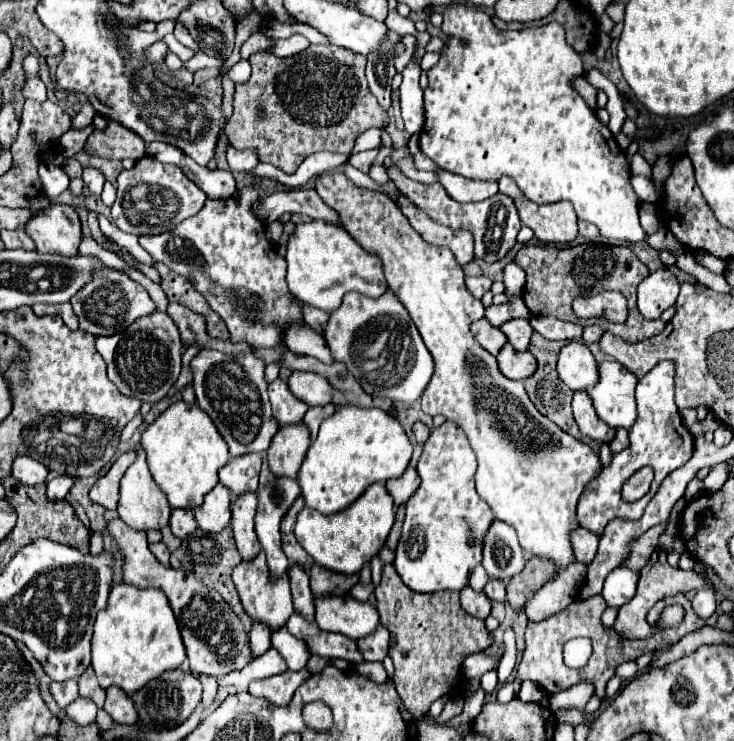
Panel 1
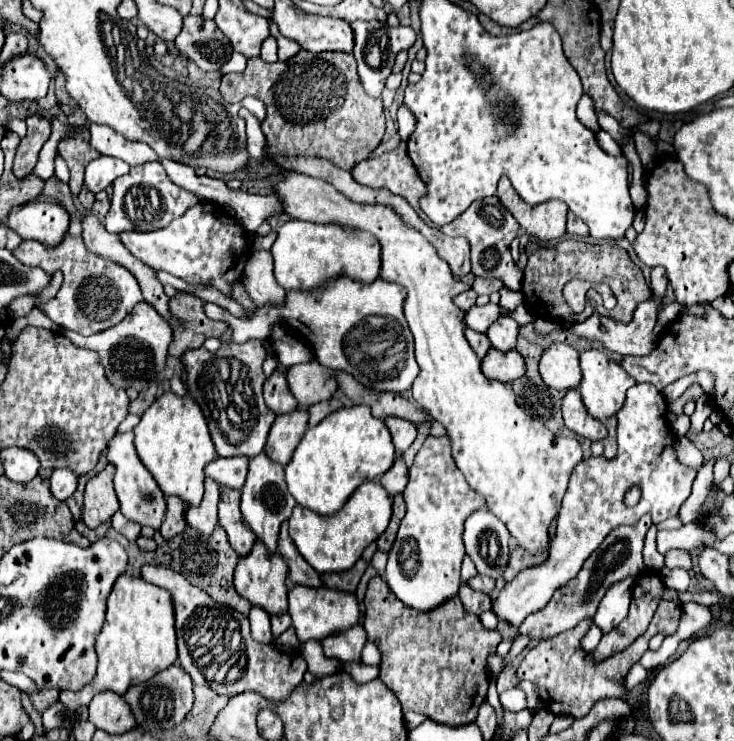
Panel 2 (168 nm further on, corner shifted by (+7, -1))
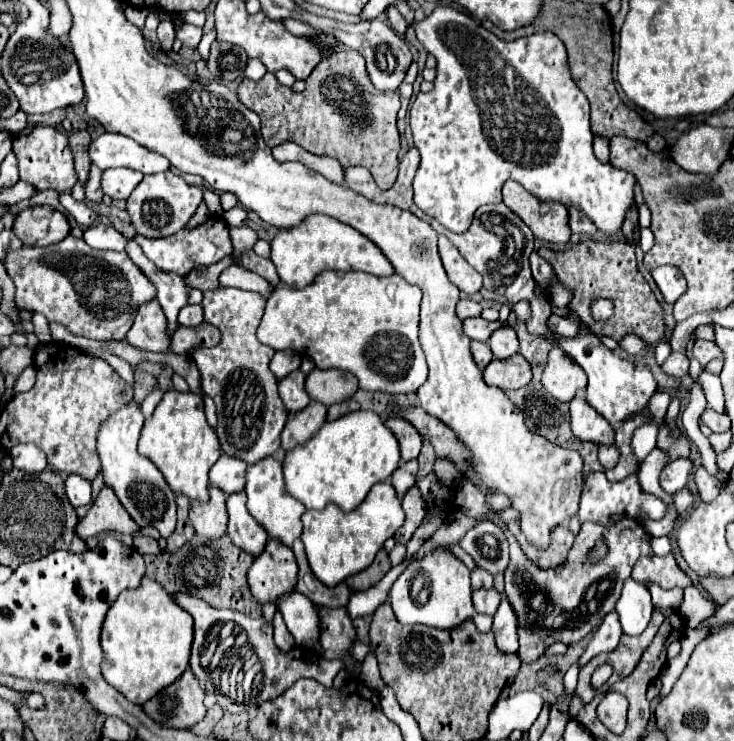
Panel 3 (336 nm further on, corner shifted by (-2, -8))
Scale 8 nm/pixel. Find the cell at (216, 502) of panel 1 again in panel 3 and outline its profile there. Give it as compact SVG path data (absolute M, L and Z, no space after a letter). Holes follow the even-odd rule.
M210 486L210 500L190 502L190 520L194 524L194 530L198 536L204 536L208 540L220 538L226 532L228 526L228 514L226 514L226 496L216 486Z

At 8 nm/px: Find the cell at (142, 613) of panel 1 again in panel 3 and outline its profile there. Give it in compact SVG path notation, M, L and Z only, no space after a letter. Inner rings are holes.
M144 576L140 588L124 590L116 598L116 602L112 602L104 618L100 634L100 646L104 650L104 662L100 664L100 668L104 680L112 684L120 694L124 694L124 698L128 698L132 704L142 706L144 702L148 702L148 698L154 698L164 686L170 686L174 680L178 680L182 672L188 668L192 638L194 638L192 616L186 610L182 610L156 580Z

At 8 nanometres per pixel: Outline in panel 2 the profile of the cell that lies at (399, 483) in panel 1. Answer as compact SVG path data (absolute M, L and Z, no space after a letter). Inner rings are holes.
M397 457L397 459L395 459L393 467L391 467L385 475L381 475L379 483L383 485L383 489L385 489L391 497L395 497L395 495L399 495L399 493L405 491L407 483L409 483L409 469L407 469L403 457Z

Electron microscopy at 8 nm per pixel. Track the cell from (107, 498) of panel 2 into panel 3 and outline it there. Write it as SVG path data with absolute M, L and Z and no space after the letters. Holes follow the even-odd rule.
M102 488L88 514L76 524L76 534L82 540L102 532L134 534L136 530L140 528L136 526L136 522L132 522L132 518L128 518L128 512L124 510L124 506L120 506L116 494L110 488Z

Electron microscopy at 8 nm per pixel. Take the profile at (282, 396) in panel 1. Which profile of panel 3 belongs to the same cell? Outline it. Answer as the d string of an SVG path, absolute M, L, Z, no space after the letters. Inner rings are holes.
M294 370L286 378L278 380L280 398L290 414L296 414L298 410L302 410L310 404L310 398L304 390L304 380L306 380L306 374L302 370Z

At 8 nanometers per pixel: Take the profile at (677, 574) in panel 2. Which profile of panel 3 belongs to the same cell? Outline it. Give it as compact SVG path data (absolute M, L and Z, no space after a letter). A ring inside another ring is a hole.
M694 586L684 590L684 602L680 608L680 616L684 618L684 624L688 628L698 628L704 620L712 618L714 612L716 612L714 602L702 598L702 594Z

